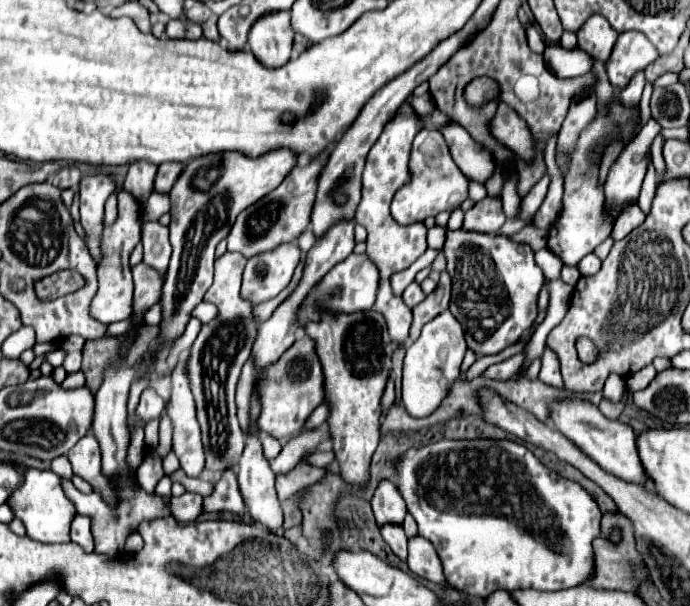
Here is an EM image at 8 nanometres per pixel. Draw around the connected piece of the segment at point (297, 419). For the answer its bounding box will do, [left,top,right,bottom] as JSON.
[256,336,324,440]

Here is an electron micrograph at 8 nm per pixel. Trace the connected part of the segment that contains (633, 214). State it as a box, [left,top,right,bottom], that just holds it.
[612,204,644,242]

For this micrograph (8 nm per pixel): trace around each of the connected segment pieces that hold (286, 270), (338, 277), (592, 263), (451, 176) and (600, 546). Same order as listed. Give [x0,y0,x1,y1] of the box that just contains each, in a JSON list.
[[242,242,302,304],[300,254,378,326],[578,254,600,276],[392,132,468,224],[590,514,646,590]]

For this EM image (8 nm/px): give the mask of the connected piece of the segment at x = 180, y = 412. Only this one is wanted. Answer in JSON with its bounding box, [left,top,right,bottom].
[166,362,204,476]

